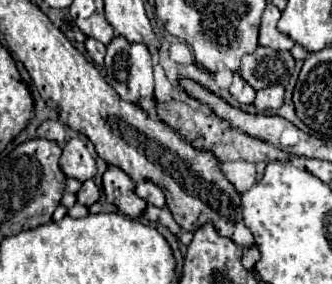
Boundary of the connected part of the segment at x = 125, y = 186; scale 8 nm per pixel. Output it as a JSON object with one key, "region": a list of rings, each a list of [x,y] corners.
{"region":[[[111,168],[103,174],[103,192],[111,204],[119,208],[119,212],[139,218],[147,210],[147,202],[137,198],[133,190],[133,180],[119,168]]]}

